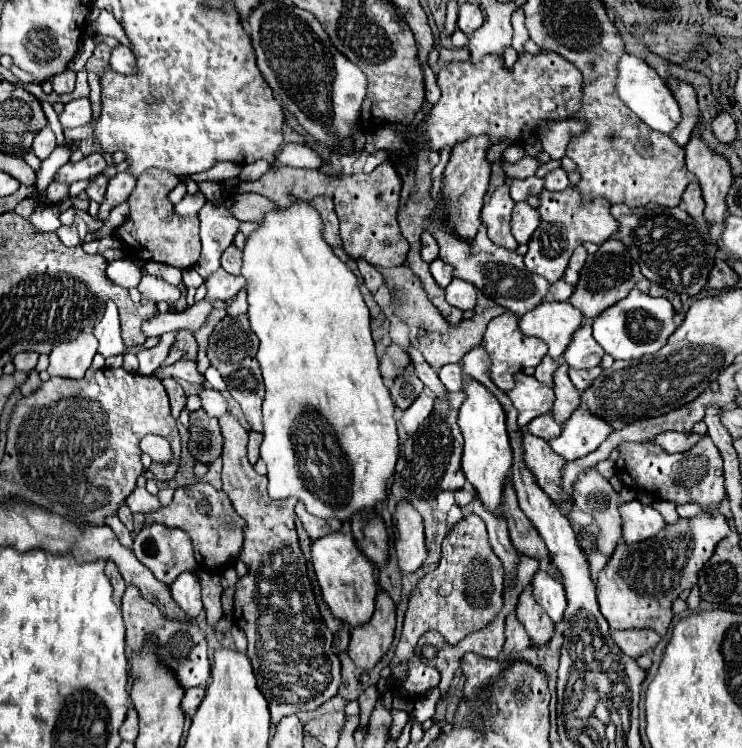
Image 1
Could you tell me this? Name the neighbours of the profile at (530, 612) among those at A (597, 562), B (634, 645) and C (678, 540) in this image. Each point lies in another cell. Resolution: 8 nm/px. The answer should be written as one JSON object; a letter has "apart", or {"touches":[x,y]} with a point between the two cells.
{"A":"apart","B":"apart","C":"apart"}

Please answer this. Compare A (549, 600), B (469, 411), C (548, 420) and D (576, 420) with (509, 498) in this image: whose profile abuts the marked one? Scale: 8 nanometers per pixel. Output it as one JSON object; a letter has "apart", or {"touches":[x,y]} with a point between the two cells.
{"A":{"touches":[549,573]},"B":{"touches":[501,494]},"C":"apart","D":"apart"}

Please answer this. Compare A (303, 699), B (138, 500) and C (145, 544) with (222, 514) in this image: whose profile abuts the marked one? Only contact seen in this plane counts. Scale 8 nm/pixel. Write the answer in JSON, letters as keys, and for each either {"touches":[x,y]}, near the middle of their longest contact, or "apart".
{"A":{"touches":[239,515]},"B":{"touches":[153,512]},"C":{"touches":[183,531]}}

